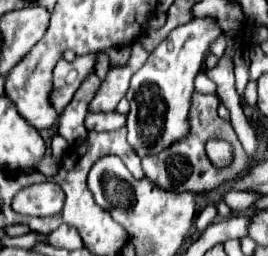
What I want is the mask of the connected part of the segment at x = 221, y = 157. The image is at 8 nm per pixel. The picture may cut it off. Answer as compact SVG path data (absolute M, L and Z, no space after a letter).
M210 139L205 146L207 156L210 156L210 160L218 166L222 164L228 164L232 160L232 148L228 142L222 142L219 139Z

